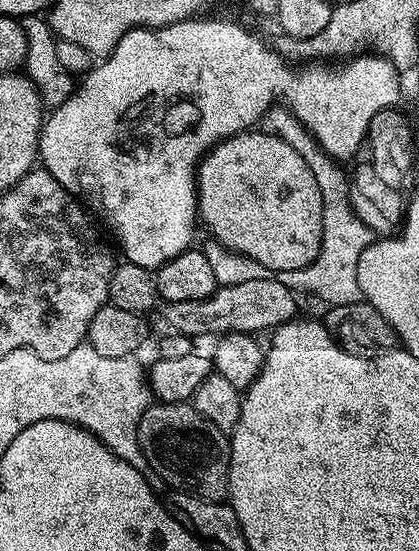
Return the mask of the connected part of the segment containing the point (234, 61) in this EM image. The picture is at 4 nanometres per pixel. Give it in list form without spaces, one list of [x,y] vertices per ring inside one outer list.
[[[212,17],[209,21],[193,19],[191,21],[179,21],[173,25],[164,25],[161,29],[131,29],[122,39],[118,39],[118,47],[99,62],[100,65],[88,69],[79,78],[78,84],[72,93],[58,108],[47,114],[44,127],[40,131],[40,147],[38,150],[39,160],[43,168],[48,170],[66,191],[71,193],[77,201],[83,203],[97,218],[101,217],[112,228],[114,236],[120,240],[124,248],[124,261],[134,263],[138,267],[146,267],[157,270],[165,265],[170,259],[174,259],[179,253],[184,252],[193,244],[192,228],[198,225],[198,210],[196,208],[196,183],[194,174],[198,168],[198,162],[209,149],[224,141],[227,137],[233,137],[236,133],[243,133],[249,127],[261,120],[264,114],[282,99],[283,104],[292,110],[300,124],[312,134],[320,148],[333,159],[340,159],[343,153],[352,153],[356,144],[369,136],[368,127],[374,119],[376,112],[399,106],[400,103],[400,77],[395,65],[383,55],[356,55],[345,60],[340,70],[336,70],[332,63],[308,63],[304,70],[288,69],[289,62],[275,48],[272,49],[256,33],[251,33],[244,25],[236,21],[223,21],[220,17]]]

